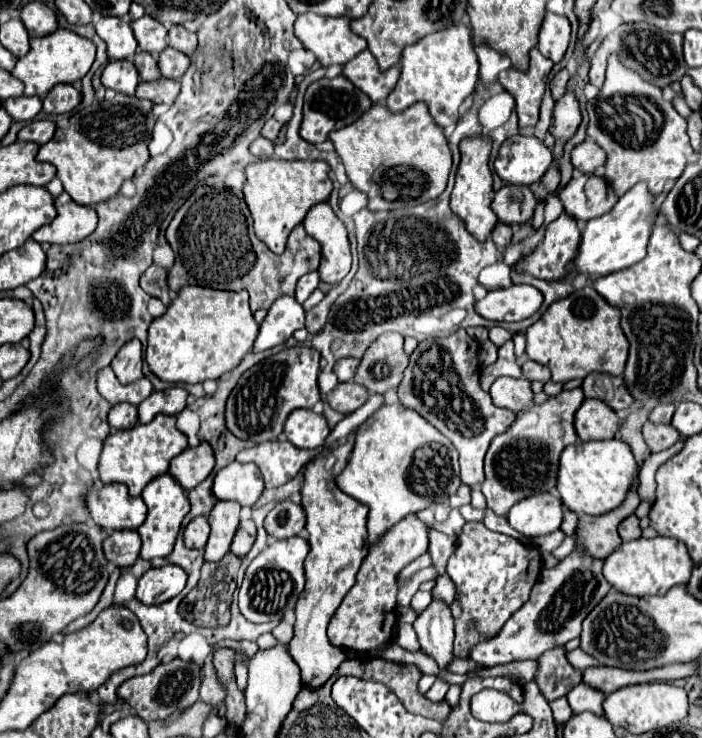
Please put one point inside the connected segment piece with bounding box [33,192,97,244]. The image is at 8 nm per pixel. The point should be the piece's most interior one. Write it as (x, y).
(73, 222)

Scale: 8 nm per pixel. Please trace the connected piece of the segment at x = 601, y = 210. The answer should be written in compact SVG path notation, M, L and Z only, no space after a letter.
M581 174L579 178L573 178L561 190L559 198L565 206L565 212L583 222L603 216L619 200L613 188L609 188L609 184L605 182L605 178L593 174Z

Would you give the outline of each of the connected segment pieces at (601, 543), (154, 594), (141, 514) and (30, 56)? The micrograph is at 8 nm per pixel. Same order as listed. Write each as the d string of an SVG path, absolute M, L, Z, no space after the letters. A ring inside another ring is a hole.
M633 488L629 492L627 500L613 512L607 512L605 516L579 516L579 524L577 524L579 536L591 556L605 558L605 556L609 556L609 552L613 552L621 546L623 540L617 534L617 524L623 518L631 516L635 512L635 508L639 506L639 502L641 500Z
M161 566L161 568L149 568L141 578L137 586L137 598L143 604L163 604L177 596L185 588L187 576L181 566Z
M107 484L99 490L93 486L85 504L93 522L109 532L137 530L147 516L145 502L129 496L125 484Z
M57 28L47 36L31 38L31 50L27 52L25 58L17 60L17 66L13 68L11 74L25 84L25 96L45 96L59 82L73 84L81 80L89 72L93 60L95 44L91 40L85 40L83 36L77 36L69 30Z

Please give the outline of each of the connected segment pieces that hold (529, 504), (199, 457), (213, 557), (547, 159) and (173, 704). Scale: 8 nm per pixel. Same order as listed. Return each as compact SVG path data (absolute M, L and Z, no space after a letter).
M545 492L523 498L517 502L511 512L507 514L507 522L513 530L527 538L547 536L561 528L563 522L563 508L557 496Z
M201 442L197 448L185 448L181 456L175 456L169 464L169 472L173 472L175 480L185 490L191 490L211 474L213 466L215 466L213 448Z
M219 500L213 506L213 510L209 514L211 536L205 546L205 560L219 562L229 552L231 540L239 526L239 512L241 512L241 506L233 504L233 502Z
M513 136L503 142L495 160L495 172L505 184L531 186L553 164L551 150L535 136Z
M179 658L171 660L169 664L159 664L153 672L145 676L135 676L127 682L123 682L117 690L117 696L125 702L129 702L137 716L141 716L145 722L151 720L165 720L173 712L185 710L199 698L199 684L201 684L201 666L193 662L183 662Z

